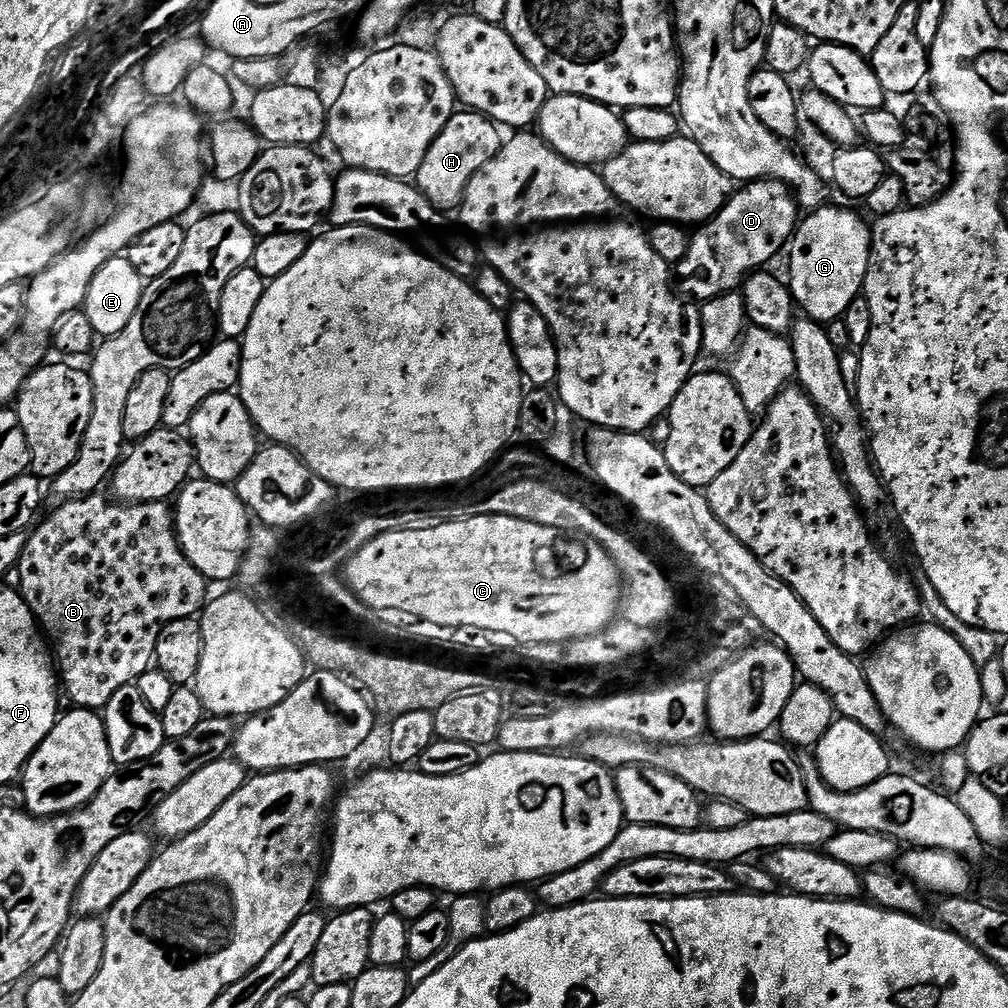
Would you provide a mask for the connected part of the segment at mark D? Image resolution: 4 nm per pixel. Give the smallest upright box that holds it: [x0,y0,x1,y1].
[674,180,798,302]

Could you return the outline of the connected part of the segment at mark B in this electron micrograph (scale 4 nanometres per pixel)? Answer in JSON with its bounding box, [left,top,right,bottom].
[18,496,210,710]

